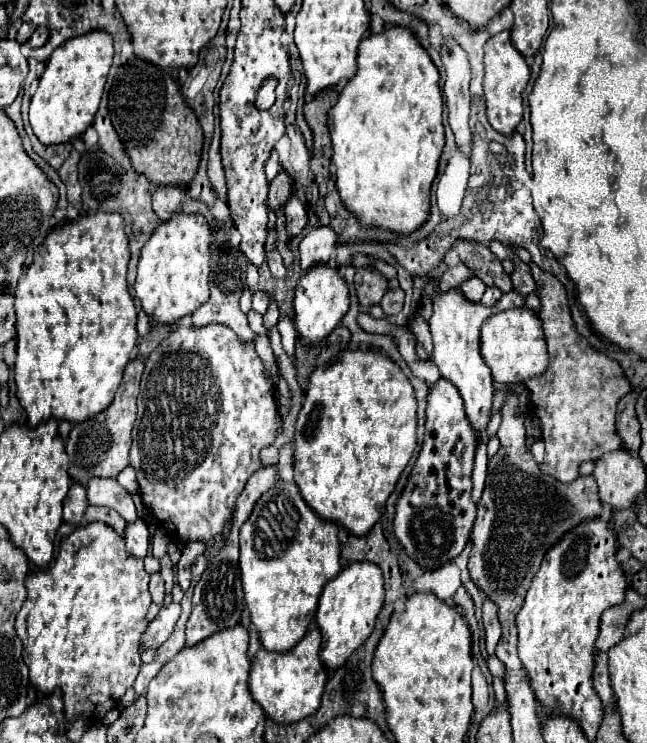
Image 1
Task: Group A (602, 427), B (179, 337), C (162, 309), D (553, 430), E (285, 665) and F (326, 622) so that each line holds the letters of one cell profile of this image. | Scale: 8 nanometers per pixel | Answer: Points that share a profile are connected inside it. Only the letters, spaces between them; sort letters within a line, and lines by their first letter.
A D
B
C
E
F

